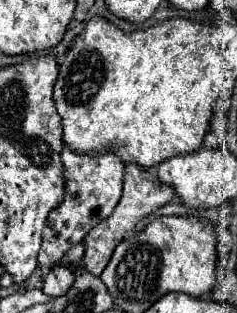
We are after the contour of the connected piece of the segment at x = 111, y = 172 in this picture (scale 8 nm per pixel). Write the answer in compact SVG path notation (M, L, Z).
M68 145L60 151L62 163L66 167L66 199L48 215L48 225L42 231L42 247L38 253L38 265L52 267L60 263L62 255L76 243L84 241L88 231L114 211L114 205L122 197L124 161L114 153L84 155L72 151Z

